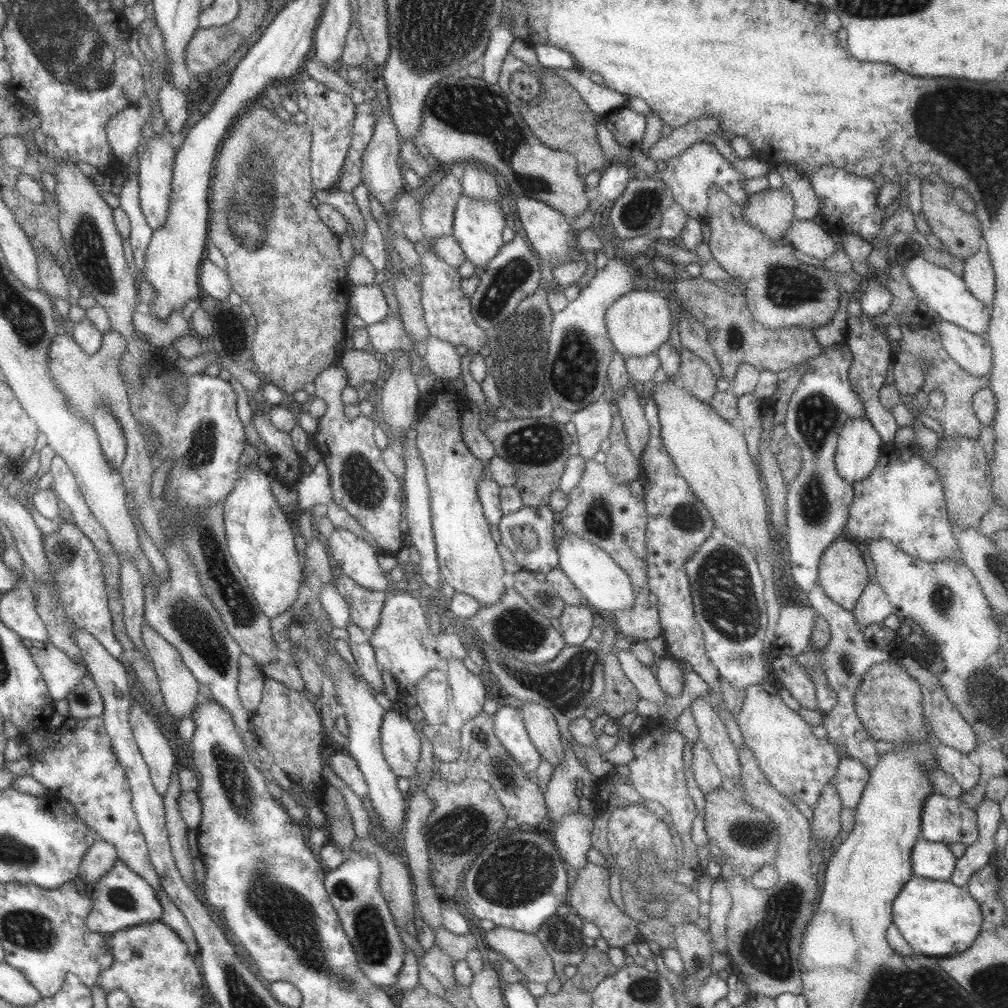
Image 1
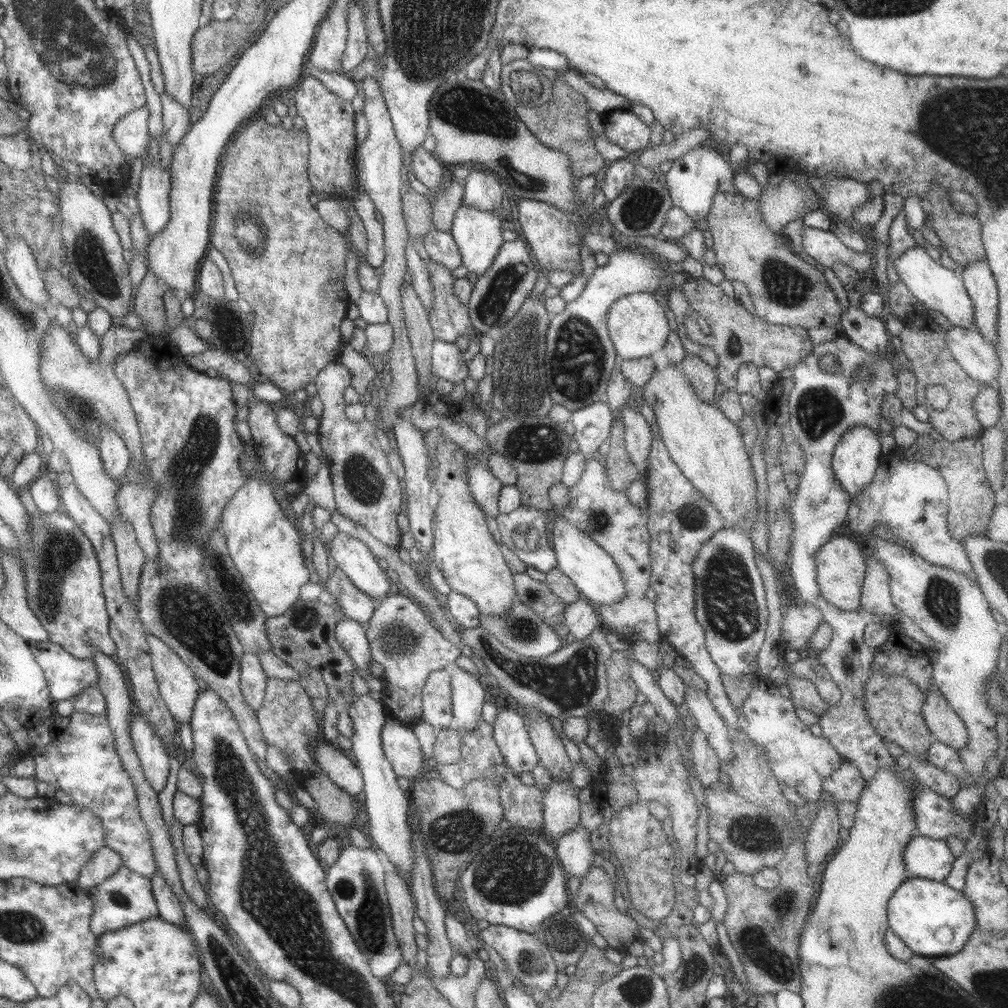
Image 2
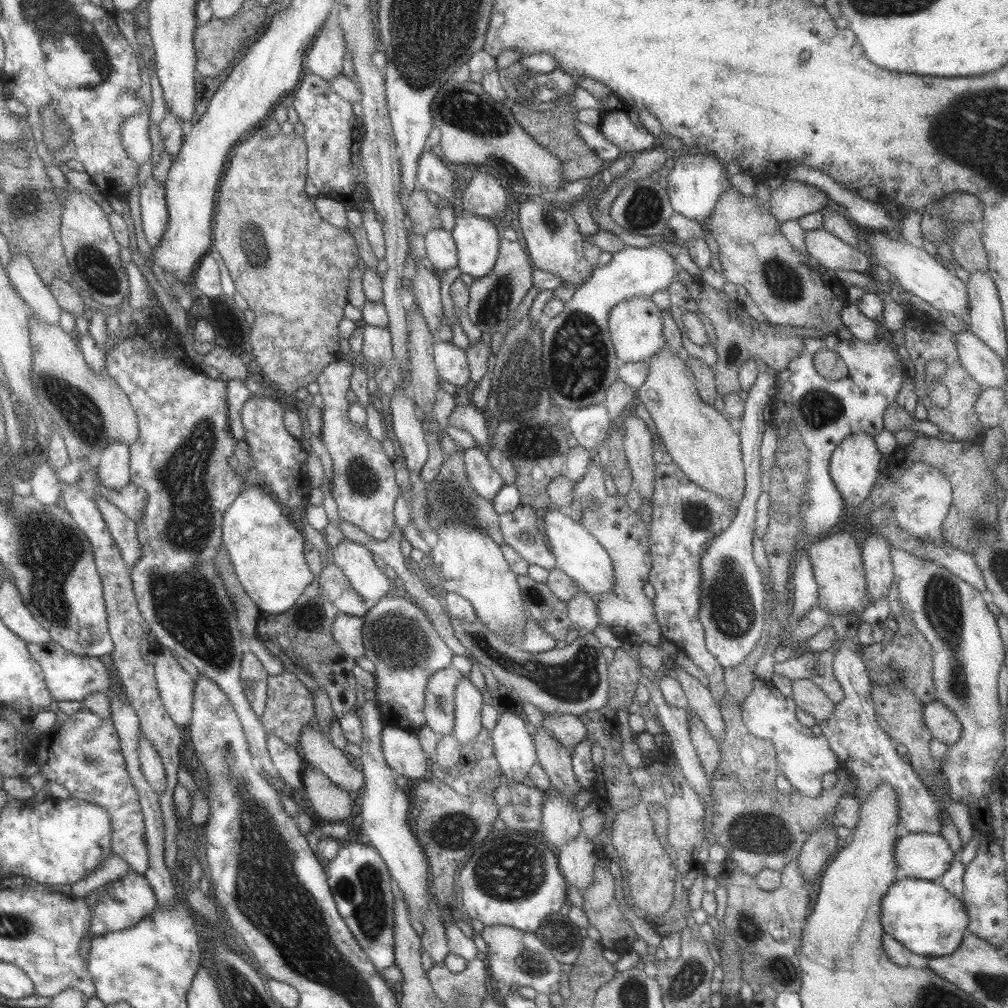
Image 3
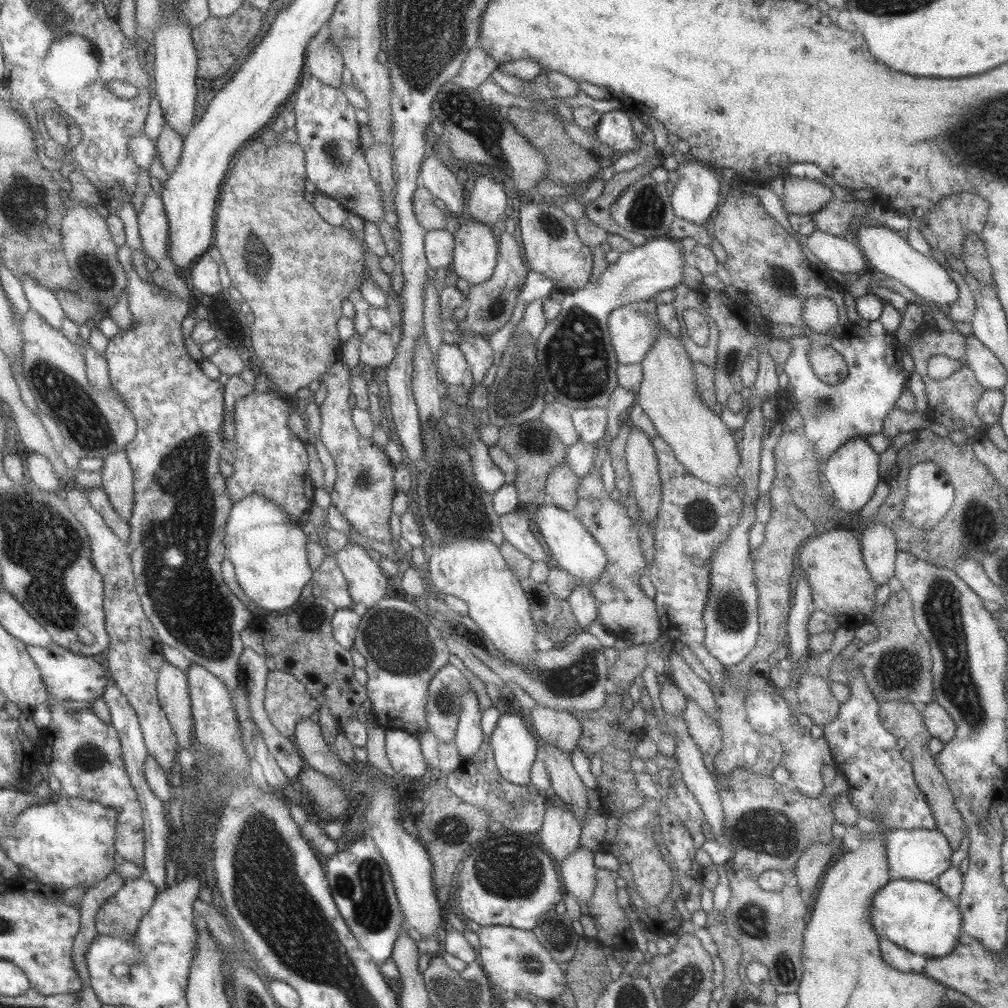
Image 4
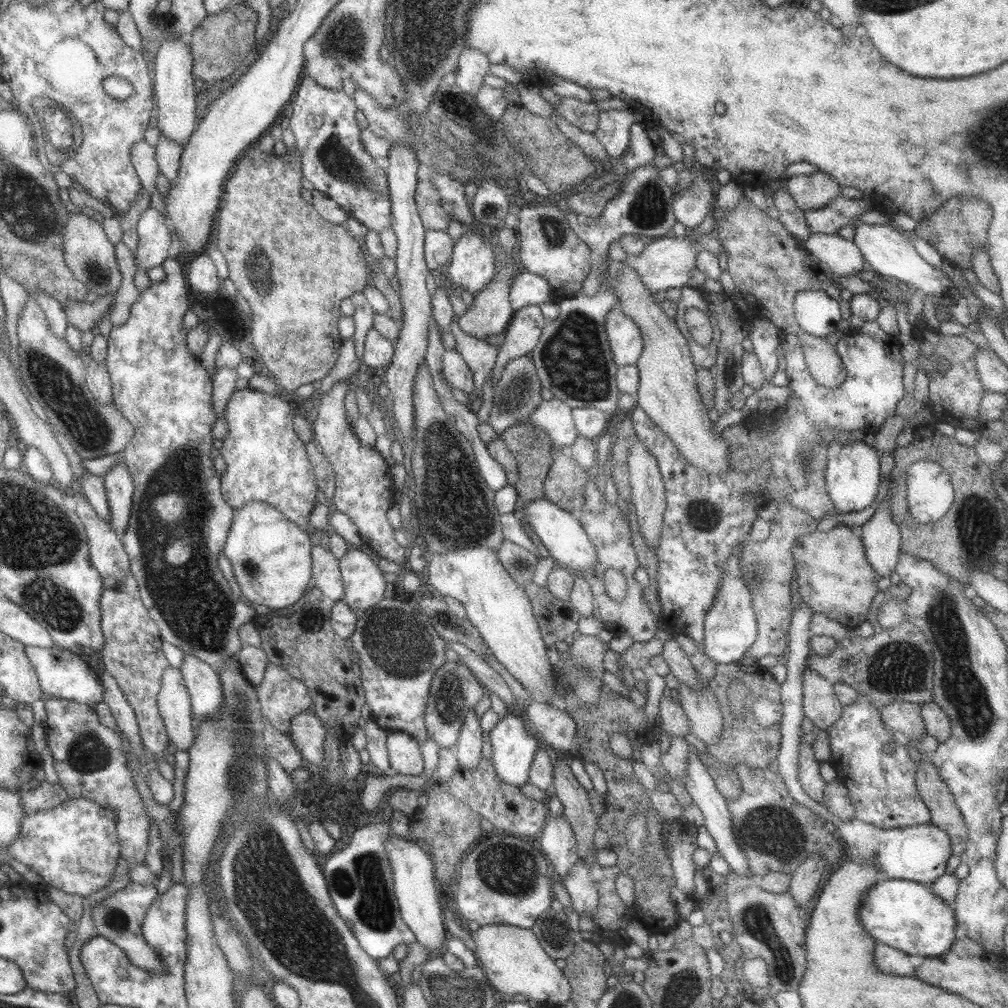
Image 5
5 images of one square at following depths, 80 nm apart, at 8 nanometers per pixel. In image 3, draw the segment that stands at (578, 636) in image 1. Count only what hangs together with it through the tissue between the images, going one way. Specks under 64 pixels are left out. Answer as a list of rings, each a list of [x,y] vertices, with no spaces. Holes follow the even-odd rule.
[[[582,590],[567,601],[567,616],[579,635],[585,636],[585,634],[592,633],[594,628],[600,624],[596,604],[597,601]]]

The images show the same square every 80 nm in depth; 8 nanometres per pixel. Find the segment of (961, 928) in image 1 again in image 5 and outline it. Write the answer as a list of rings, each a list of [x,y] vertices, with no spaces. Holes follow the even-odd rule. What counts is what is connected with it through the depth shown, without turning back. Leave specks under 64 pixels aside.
[[[883,879],[864,892],[858,906],[858,921],[879,944],[886,944],[908,955],[941,956],[954,943],[957,930],[954,912],[929,886],[911,880]]]

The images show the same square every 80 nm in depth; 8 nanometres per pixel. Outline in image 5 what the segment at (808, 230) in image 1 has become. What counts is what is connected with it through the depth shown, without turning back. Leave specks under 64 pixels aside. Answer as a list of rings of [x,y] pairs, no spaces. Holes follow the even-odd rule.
[[[836,233],[810,234],[800,245],[815,263],[828,266],[838,276],[859,275],[865,269],[864,257],[857,246]]]

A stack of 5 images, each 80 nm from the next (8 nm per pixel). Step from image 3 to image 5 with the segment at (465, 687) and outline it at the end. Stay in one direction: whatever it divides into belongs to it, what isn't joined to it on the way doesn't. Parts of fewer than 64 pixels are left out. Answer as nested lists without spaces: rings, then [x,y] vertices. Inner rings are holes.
[[[473,708],[466,711],[459,737],[455,744],[455,754],[459,769],[471,770],[479,764],[482,742],[486,739],[481,731],[479,719],[475,717]]]

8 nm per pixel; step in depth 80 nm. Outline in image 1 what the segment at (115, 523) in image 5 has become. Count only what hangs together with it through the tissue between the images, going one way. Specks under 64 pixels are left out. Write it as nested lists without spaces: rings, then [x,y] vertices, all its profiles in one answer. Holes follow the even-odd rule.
[[[101,405],[95,408],[94,427],[105,460],[118,471],[126,453],[122,430],[113,415]]]

